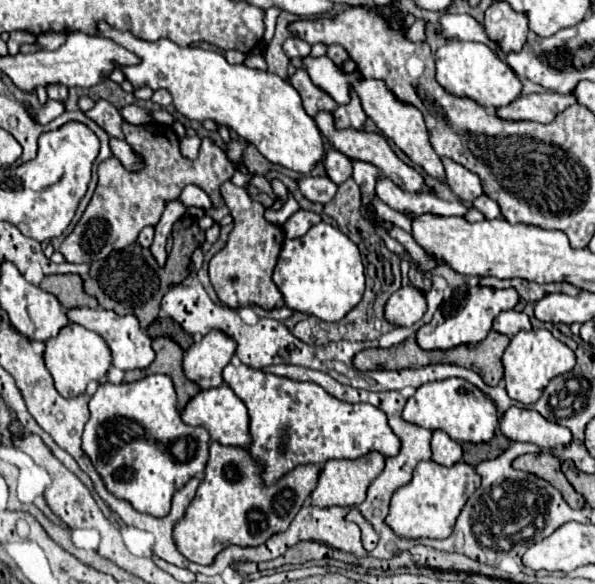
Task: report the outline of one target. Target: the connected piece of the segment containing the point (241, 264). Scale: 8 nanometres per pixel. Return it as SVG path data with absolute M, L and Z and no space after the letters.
M225 182L221 186L221 196L231 210L233 216L233 230L229 240L221 252L217 252L209 264L209 278L219 296L219 300L229 308L251 306L257 304L265 310L273 310L275 304L283 298L271 280L273 268L277 264L277 256L281 252L285 234L279 226L267 222L263 218L263 204L253 200L245 188L235 186L233 182Z

